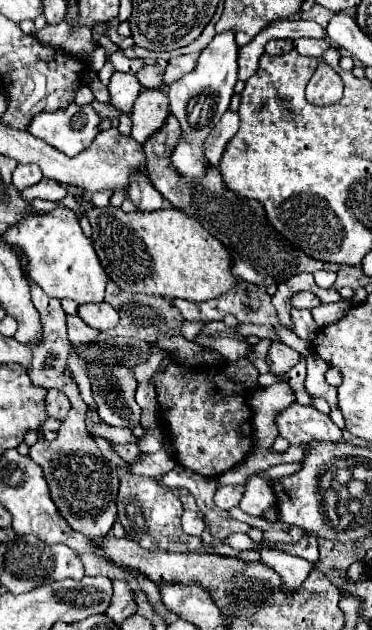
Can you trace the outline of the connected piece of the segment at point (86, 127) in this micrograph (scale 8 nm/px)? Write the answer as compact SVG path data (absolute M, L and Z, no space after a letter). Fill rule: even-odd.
M69 104L65 110L37 114L29 132L63 154L75 156L93 142L99 134L99 124L101 118L93 106L81 108L77 104Z

